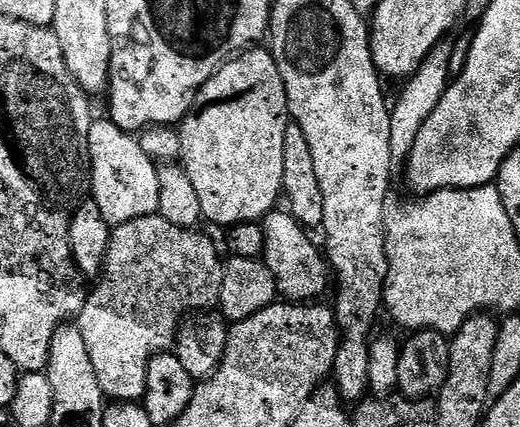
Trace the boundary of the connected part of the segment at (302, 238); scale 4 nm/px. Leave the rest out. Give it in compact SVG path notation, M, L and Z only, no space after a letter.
M276 209L261 221L264 245L262 262L275 278L275 290L287 301L315 301L318 295L329 291L329 267L324 256L311 244L306 230L283 209Z

